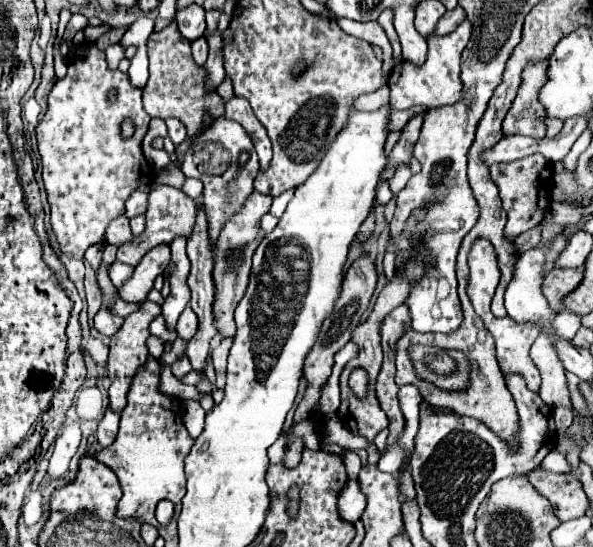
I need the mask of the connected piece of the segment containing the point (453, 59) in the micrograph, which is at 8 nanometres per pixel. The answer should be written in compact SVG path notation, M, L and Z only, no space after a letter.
M464 19L460 27L444 37L428 37L428 59L422 67L414 67L408 61L394 65L388 87L390 87L390 105L392 109L410 109L414 105L424 105L428 109L454 105L460 101L462 81L460 81L460 55L470 39L470 21Z

